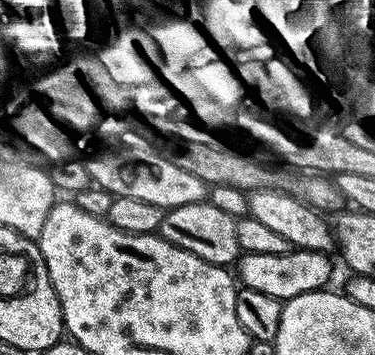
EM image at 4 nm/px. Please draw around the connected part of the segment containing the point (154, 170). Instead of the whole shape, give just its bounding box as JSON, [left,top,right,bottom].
[85,145,208,209]

